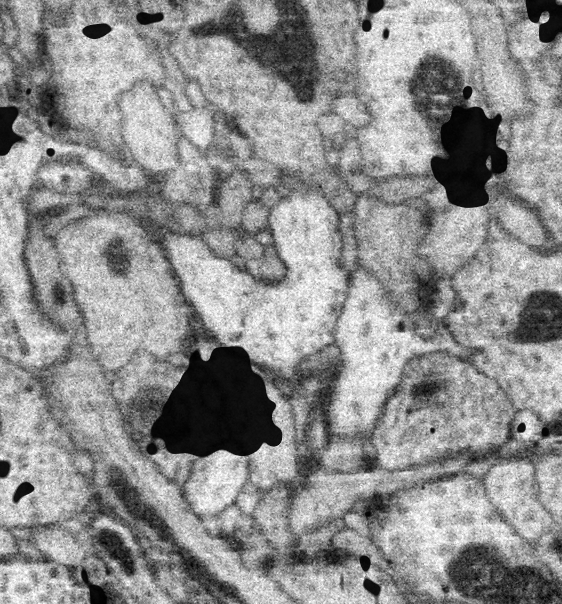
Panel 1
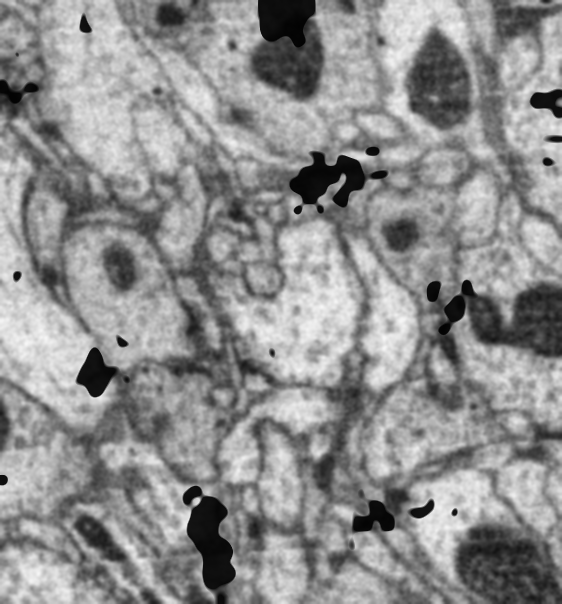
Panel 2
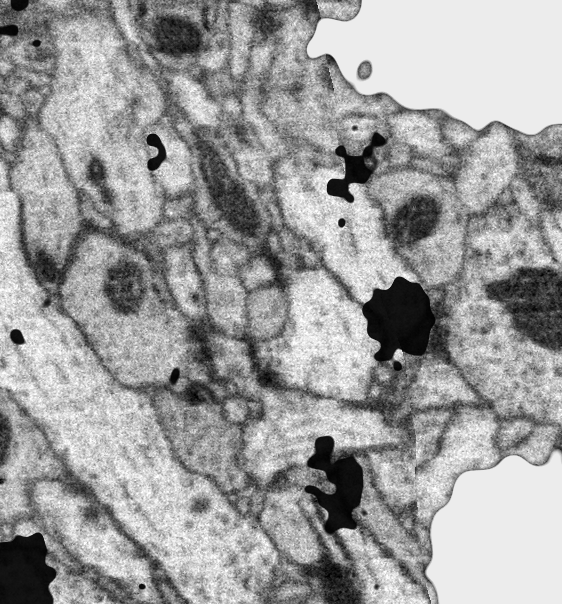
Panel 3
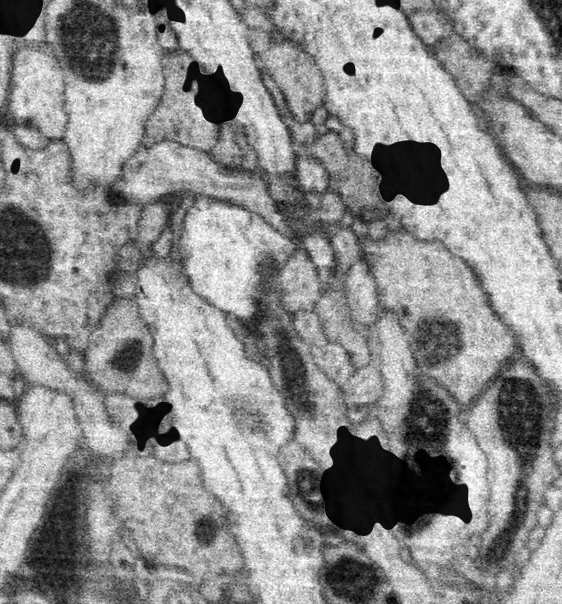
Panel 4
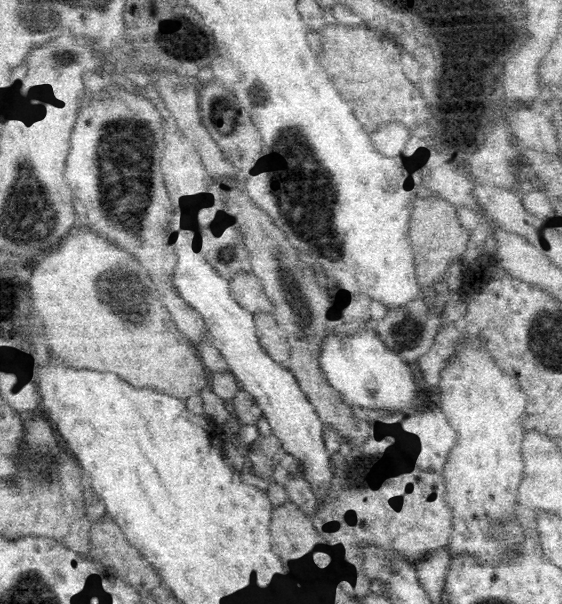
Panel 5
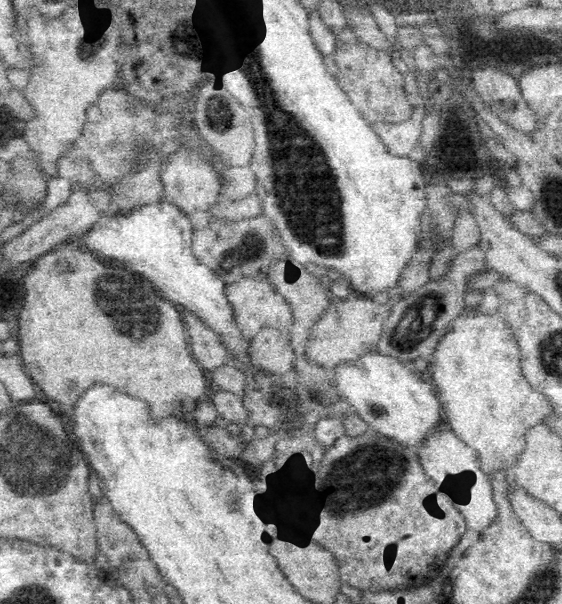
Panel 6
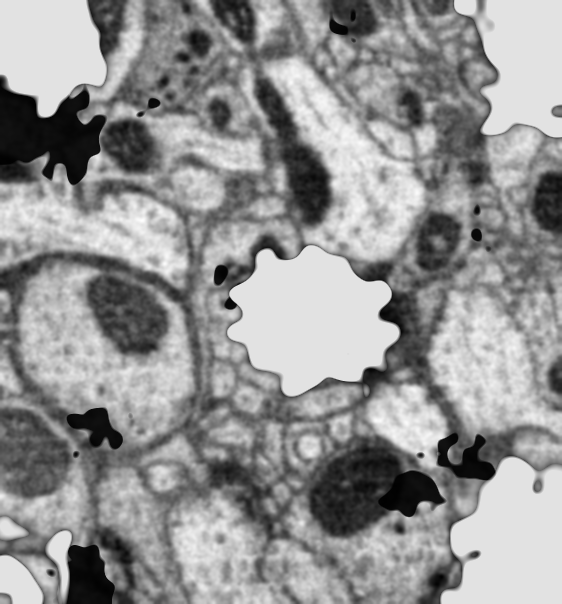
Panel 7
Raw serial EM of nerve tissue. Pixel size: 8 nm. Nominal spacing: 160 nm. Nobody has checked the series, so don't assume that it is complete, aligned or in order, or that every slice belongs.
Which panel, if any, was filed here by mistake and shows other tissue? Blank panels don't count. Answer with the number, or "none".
none

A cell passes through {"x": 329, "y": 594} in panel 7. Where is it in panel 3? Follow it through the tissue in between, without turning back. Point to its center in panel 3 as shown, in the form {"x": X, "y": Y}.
{"x": 281, "y": 516}

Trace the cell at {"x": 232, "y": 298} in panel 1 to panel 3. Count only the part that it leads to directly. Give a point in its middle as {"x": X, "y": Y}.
{"x": 329, "y": 344}

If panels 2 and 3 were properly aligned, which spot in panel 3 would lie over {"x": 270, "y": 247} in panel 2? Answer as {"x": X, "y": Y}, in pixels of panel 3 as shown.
{"x": 272, "y": 260}

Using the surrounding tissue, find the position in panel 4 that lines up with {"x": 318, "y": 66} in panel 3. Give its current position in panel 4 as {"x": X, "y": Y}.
{"x": 219, "y": 546}

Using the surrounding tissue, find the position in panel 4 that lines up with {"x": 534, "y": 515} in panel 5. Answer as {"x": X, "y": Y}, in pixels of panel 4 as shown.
{"x": 53, "y": 63}

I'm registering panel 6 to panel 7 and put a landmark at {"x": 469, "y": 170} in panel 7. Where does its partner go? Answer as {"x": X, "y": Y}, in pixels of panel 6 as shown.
{"x": 469, "y": 170}

